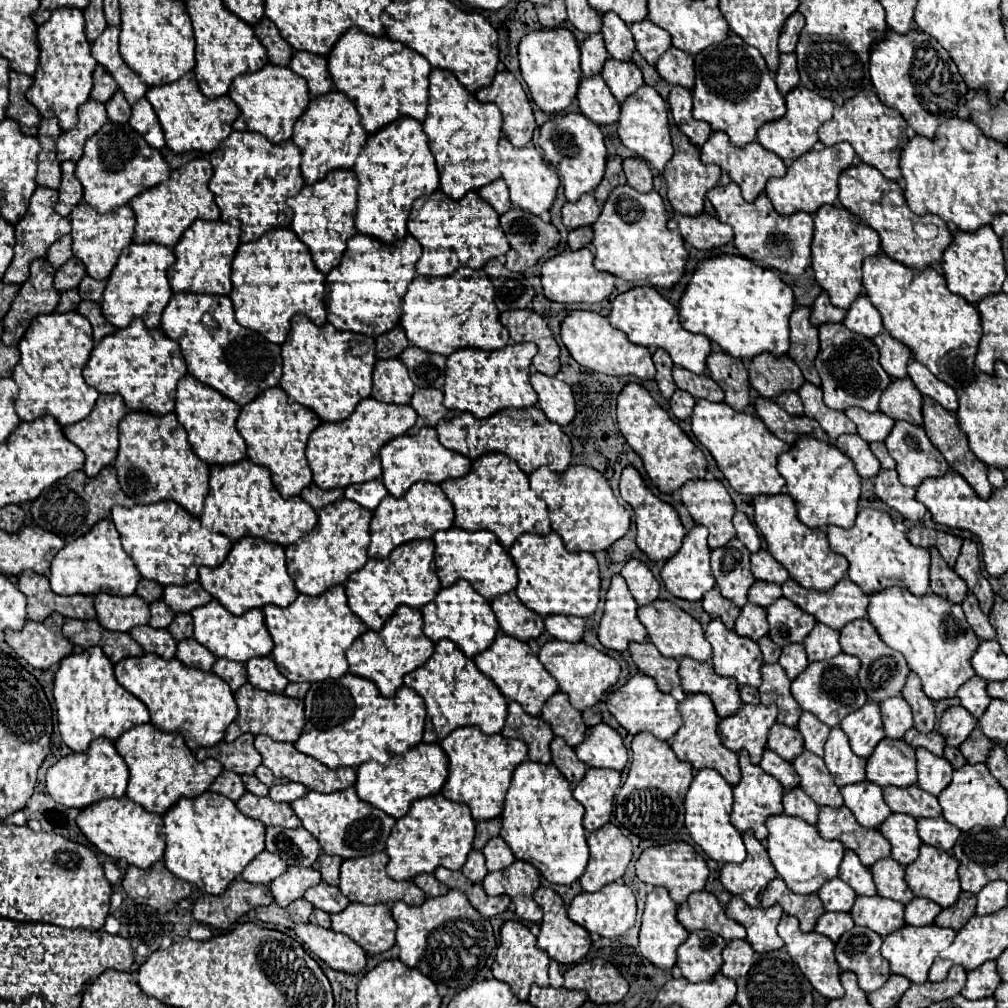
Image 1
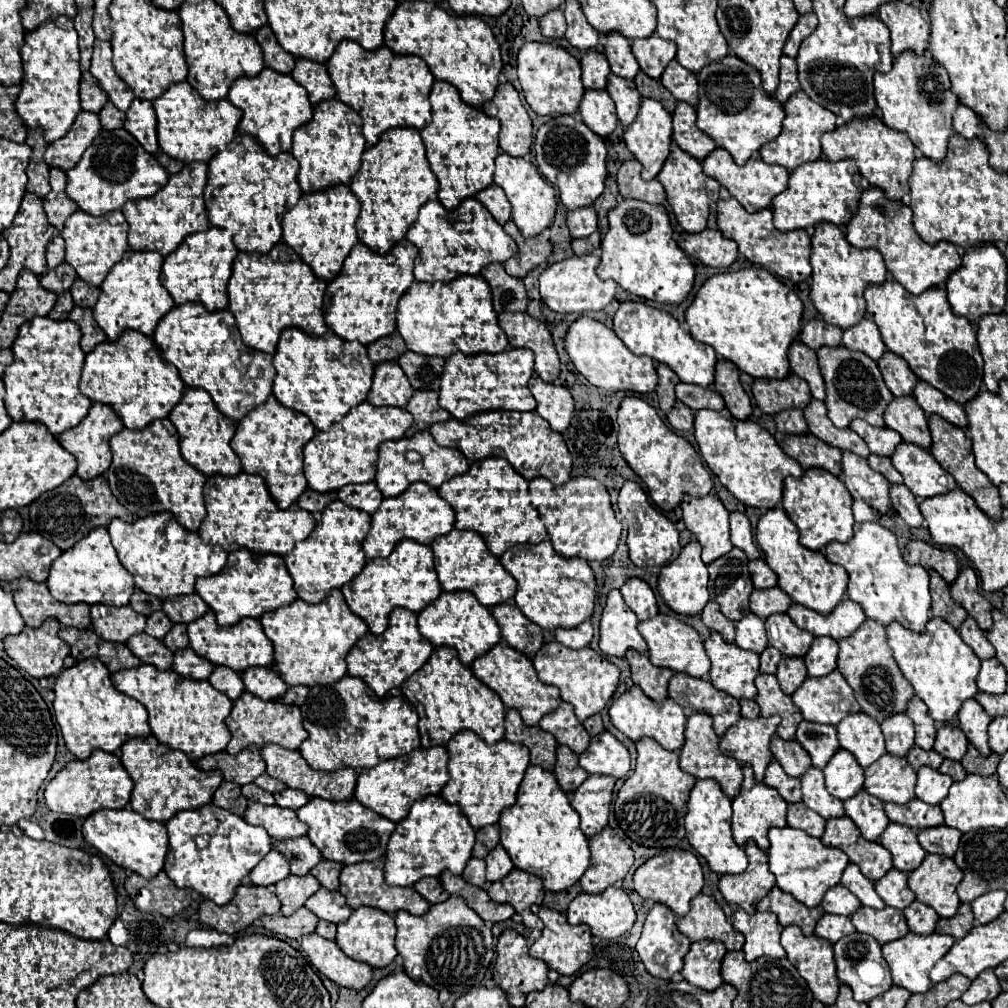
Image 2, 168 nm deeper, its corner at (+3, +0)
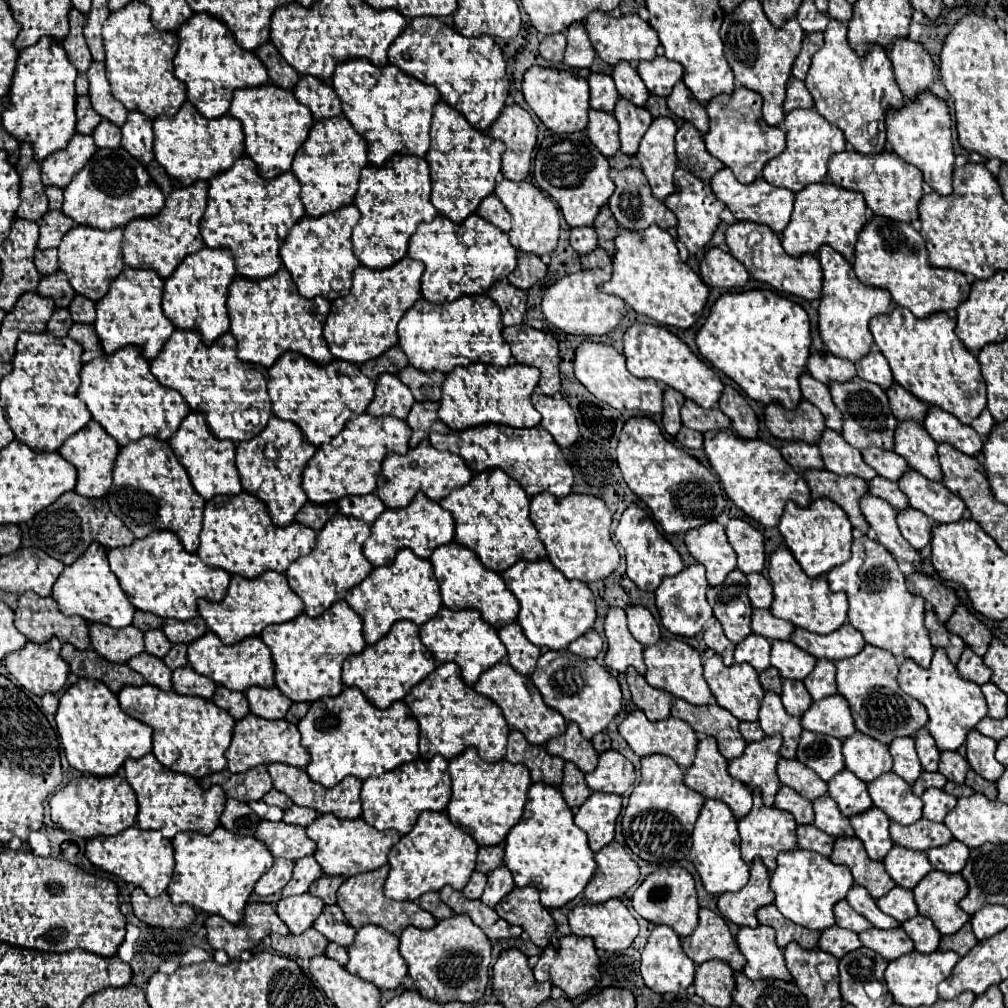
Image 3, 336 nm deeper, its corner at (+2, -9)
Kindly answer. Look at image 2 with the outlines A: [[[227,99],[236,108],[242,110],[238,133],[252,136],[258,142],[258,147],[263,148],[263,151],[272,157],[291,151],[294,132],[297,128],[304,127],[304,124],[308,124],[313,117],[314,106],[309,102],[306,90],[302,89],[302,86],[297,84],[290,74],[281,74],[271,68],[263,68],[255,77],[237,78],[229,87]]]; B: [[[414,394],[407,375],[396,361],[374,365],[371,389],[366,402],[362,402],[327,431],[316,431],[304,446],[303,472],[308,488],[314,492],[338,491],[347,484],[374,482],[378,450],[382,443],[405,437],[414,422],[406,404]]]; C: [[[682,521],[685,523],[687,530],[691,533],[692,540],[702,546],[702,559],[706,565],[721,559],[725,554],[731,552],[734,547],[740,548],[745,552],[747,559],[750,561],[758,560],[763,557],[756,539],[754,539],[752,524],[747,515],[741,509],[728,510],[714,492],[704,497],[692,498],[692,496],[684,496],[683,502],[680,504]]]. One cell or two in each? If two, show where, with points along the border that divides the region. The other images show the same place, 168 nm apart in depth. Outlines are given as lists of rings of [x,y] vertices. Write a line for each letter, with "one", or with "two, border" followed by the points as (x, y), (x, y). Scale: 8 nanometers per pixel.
A: one
B: two, border (366, 401), (377, 406), (391, 405), (405, 408)
C: two, border (730, 511), (728, 518), (729, 539), (734, 546)

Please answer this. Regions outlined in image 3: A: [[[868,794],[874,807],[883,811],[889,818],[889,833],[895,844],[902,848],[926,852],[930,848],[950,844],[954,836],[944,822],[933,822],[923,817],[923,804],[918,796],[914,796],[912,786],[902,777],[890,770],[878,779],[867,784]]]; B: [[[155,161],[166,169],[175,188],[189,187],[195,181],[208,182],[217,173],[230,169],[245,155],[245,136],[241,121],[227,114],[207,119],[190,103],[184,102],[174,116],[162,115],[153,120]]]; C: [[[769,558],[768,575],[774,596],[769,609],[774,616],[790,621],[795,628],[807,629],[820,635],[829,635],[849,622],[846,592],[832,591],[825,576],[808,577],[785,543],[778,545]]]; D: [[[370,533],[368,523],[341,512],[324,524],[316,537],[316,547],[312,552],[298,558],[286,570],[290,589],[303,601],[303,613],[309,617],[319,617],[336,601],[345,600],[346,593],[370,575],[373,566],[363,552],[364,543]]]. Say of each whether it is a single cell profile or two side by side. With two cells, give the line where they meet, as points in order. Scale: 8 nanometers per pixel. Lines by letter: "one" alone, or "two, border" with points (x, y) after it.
A: two, border (922, 817), (909, 824), (900, 824), (894, 820), (889, 820)
B: one
C: one
D: one

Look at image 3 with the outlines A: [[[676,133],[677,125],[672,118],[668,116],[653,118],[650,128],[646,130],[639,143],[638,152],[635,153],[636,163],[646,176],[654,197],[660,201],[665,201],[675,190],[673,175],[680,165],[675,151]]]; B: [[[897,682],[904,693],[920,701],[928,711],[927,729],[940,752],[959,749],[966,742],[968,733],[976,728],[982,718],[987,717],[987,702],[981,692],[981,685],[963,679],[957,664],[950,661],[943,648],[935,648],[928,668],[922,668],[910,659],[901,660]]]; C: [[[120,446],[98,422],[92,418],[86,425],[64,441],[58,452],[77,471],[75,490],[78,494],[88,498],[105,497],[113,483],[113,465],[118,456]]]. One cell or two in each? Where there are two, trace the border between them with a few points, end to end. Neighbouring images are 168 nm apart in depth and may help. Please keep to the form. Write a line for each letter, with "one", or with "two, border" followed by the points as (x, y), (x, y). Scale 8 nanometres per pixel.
A: one
B: one
C: one

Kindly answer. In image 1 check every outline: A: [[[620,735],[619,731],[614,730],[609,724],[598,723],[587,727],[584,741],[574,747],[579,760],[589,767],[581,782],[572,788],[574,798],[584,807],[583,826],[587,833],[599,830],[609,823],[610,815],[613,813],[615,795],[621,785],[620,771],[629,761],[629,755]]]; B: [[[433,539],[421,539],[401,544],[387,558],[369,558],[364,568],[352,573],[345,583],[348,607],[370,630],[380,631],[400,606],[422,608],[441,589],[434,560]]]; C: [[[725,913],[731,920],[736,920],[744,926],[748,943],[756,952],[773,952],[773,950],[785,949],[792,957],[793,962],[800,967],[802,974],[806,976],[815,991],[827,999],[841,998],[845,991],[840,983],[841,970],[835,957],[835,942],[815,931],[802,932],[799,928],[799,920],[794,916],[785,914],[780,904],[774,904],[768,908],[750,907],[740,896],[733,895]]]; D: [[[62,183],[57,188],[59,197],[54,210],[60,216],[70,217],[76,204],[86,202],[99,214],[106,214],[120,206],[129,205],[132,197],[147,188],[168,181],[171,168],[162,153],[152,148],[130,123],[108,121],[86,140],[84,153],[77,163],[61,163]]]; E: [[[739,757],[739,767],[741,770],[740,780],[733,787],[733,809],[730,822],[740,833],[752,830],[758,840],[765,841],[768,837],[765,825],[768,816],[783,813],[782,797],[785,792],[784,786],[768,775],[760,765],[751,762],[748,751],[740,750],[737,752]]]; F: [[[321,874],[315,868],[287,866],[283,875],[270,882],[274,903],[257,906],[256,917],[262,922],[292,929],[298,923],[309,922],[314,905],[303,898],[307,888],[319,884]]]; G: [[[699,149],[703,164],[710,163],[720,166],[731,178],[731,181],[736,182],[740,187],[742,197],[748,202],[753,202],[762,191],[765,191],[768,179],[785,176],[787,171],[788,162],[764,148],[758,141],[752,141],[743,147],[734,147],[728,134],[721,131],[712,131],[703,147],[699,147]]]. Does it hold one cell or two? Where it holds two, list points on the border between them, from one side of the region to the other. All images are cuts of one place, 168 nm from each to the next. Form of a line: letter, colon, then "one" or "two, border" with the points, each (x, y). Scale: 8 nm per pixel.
A: two, border (589, 767), (606, 767), (619, 771)
B: one
C: two, border (785, 914), (780, 918), (776, 926), (776, 931), (783, 941), (783, 948)
D: two, border (76, 163), (74, 175), (81, 183), (83, 200)
E: one
F: two, border (302, 897), (300, 896), (284, 906), (274, 901)
G: one

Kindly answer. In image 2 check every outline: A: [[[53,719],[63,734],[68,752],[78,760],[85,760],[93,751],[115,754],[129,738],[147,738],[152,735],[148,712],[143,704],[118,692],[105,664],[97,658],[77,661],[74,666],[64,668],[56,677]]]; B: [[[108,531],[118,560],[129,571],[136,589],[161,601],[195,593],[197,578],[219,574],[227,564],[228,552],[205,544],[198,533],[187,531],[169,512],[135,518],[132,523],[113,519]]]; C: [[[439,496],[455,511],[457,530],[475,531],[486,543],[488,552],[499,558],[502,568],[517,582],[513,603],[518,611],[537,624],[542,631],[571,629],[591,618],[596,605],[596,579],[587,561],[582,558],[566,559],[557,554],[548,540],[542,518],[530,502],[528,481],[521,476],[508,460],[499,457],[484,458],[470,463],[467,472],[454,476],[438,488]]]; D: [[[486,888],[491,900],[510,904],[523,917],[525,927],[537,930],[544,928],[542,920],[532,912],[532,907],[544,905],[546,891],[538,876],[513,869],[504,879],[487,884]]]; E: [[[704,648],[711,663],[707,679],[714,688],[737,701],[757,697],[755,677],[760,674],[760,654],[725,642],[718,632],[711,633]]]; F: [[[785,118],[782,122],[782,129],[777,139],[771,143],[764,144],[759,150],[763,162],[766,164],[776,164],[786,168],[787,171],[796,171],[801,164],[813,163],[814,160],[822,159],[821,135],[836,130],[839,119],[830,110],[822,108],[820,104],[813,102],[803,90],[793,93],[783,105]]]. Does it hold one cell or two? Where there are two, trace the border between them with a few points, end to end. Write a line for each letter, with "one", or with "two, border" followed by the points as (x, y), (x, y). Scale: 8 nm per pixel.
A: one
B: one
C: two, border (547, 539), (539, 543), (517, 543), (509, 547), (498, 557)
D: one
E: one
F: one

